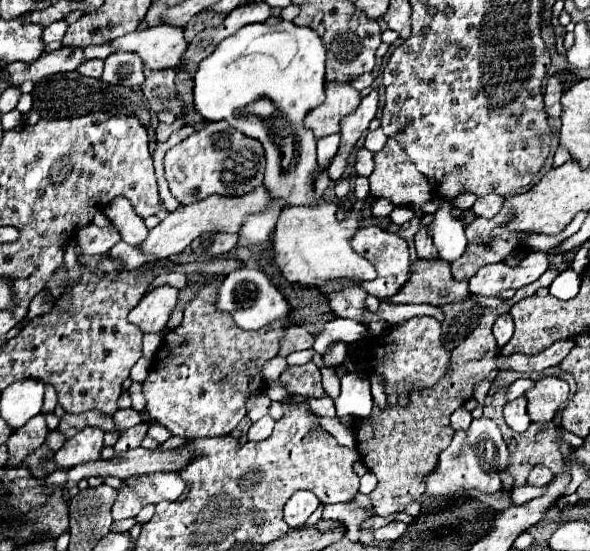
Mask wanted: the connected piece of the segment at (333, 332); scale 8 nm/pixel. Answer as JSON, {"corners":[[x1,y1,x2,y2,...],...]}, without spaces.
{"corners":[[330,319,328,323,324,323,324,327,314,333,314,351,318,351,322,355,322,351,326,351,326,347,330,343,336,341,346,341,346,343,354,343,358,339,362,339,362,335,366,335,366,325,358,323,358,321,350,321,350,319]]}

